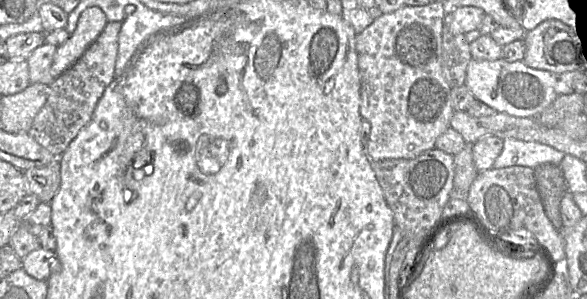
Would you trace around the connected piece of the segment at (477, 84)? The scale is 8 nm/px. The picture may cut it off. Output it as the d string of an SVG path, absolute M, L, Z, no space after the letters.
M472 58L467 67L465 86L471 91L476 100L493 108L497 113L522 118L535 117L558 97L554 89L554 74L528 67L523 61L510 63L503 58L496 61L475 60Z

